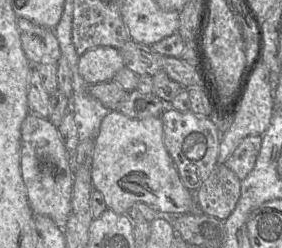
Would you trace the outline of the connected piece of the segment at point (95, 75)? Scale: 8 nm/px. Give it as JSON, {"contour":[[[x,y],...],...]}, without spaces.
{"contour":[[[99,46],[80,55],[78,72],[88,84],[94,84],[112,80],[124,66],[118,49]]]}

